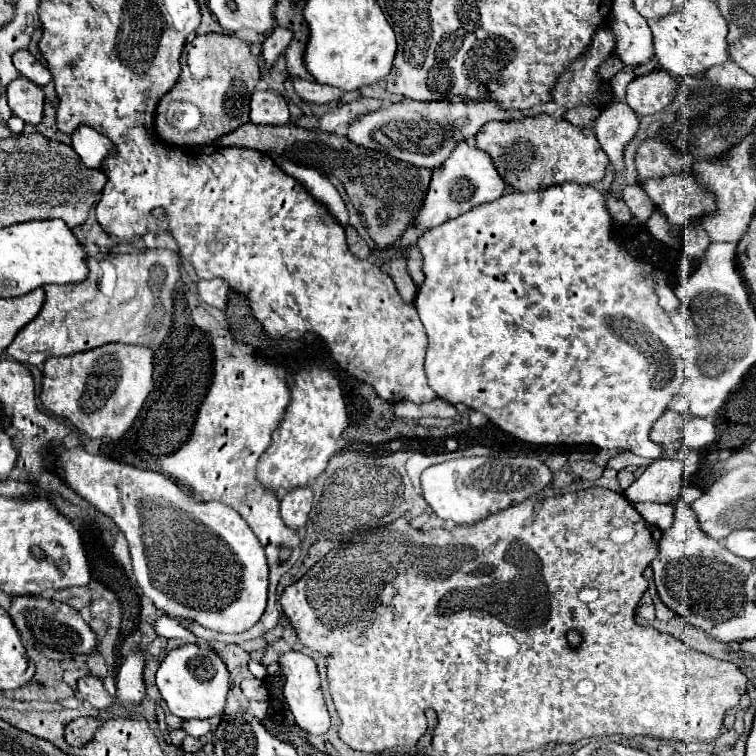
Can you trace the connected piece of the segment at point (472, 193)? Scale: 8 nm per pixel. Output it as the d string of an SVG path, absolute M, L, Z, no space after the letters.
M460 142L454 148L454 152L446 158L446 162L432 170L432 182L430 182L424 206L412 224L420 232L428 232L430 228L444 224L450 218L458 218L460 214L466 214L480 204L498 200L502 192L504 192L504 180L496 172L492 158L482 150L472 148L466 142Z

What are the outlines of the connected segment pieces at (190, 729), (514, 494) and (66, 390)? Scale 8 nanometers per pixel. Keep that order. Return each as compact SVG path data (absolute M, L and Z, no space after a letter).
M186 720L182 722L182 730L190 736L204 736L206 732L210 732L210 722L208 720Z
M476 456L476 458L458 458L458 460L448 460L436 466L430 466L422 474L422 494L428 506L438 514L442 520L452 520L454 524L476 524L490 514L496 514L512 504L518 504L526 500L532 494L542 492L552 480L552 472L538 460L538 458L528 458L528 456L500 456L500 458L486 458L486 456Z
M106 344L92 352L78 352L76 356L52 358L44 364L44 380L40 390L42 404L70 420L80 432L90 438L118 440L132 426L142 404L152 392L152 350L148 346Z

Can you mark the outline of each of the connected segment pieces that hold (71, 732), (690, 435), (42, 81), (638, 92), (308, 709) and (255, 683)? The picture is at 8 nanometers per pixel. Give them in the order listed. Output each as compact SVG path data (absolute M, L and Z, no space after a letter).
M76 718L74 724L70 724L66 728L66 740L72 744L72 746L80 746L80 744L86 744L90 738L92 738L92 732L100 726L102 722L100 720L94 720L94 718Z
M692 418L684 428L684 442L692 450L702 450L716 440L714 422L708 418Z
M20 50L20 52L16 52L16 56L14 56L12 60L14 60L18 72L20 72L24 78L32 80L34 84L38 84L38 86L46 86L46 84L52 80L50 70L48 70L40 60L36 60L28 50Z
M654 70L628 84L626 104L636 112L636 116L648 116L662 112L682 90L684 86L666 70Z
M289 651L281 655L279 664L286 677L283 695L285 700L288 700L288 706L294 716L296 726L308 734L328 732L330 714L328 714L328 708L326 708L326 702L324 702L324 696L320 690L320 678L318 678L318 670L316 670L314 660L301 652Z
M250 678L250 680L244 680L240 686L242 686L242 692L248 700L268 700L268 690L262 684L262 680Z

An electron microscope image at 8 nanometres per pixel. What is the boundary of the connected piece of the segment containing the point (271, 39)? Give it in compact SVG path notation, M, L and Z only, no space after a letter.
M274 26L272 34L266 38L266 42L262 44L262 56L268 64L268 68L276 62L276 58L288 48L292 40L292 30L286 26Z

